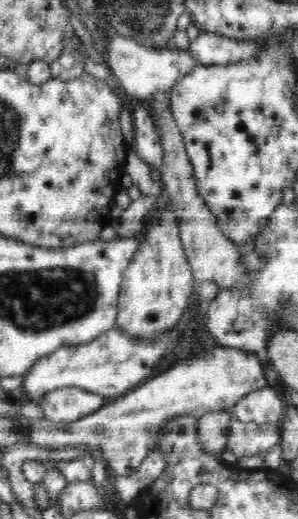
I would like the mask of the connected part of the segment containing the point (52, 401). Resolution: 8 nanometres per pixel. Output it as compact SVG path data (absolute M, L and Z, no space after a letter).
M52 389L39 405L49 421L66 424L96 413L108 402L97 393L84 389Z

